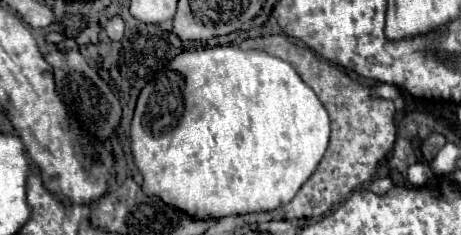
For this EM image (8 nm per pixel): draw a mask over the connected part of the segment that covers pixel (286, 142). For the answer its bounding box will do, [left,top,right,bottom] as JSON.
[132,46,330,218]

